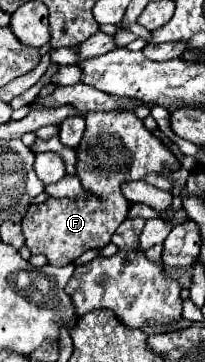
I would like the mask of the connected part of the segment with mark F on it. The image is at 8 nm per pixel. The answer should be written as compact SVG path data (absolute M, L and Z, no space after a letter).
M91 111L85 117L87 129L81 145L77 147L77 177L83 187L91 191L89 199L49 199L33 205L23 219L25 245L33 255L45 255L51 265L63 267L81 257L87 249L101 249L109 243L115 229L127 217L127 199L121 195L119 185L126 181L145 179L150 173L175 173L181 163L157 139L141 119L129 111Z

